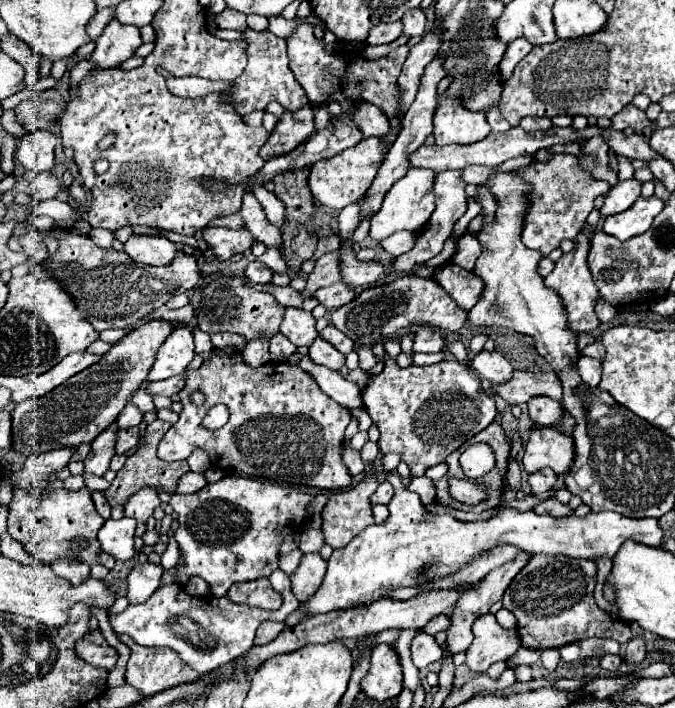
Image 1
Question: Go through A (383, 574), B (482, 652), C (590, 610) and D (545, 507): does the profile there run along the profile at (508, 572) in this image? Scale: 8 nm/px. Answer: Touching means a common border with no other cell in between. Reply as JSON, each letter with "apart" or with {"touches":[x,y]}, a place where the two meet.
{"A":{"touches":[527,551]},"B":{"touches":[472,629]},"C":{"touches":[514,577]},"D":"apart"}

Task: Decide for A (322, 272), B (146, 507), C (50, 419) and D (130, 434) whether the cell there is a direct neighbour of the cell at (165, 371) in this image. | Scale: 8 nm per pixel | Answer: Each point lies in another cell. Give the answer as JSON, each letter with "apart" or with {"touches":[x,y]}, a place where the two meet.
{"A":"apart","B":"apart","C":{"touches":[157,351]},"D":"apart"}

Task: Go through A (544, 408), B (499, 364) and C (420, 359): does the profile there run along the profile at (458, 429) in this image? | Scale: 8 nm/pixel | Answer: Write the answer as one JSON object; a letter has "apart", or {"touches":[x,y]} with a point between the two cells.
{"A":"apart","B":{"touches":[475,371]},"C":{"touches":[428,365]}}

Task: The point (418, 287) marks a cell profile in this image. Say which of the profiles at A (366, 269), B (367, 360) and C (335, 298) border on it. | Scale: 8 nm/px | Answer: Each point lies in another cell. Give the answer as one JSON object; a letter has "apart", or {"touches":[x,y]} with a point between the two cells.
{"A":{"touches":[367,287]},"B":{"touches":[363,345]},"C":{"touches":[346,303]}}

